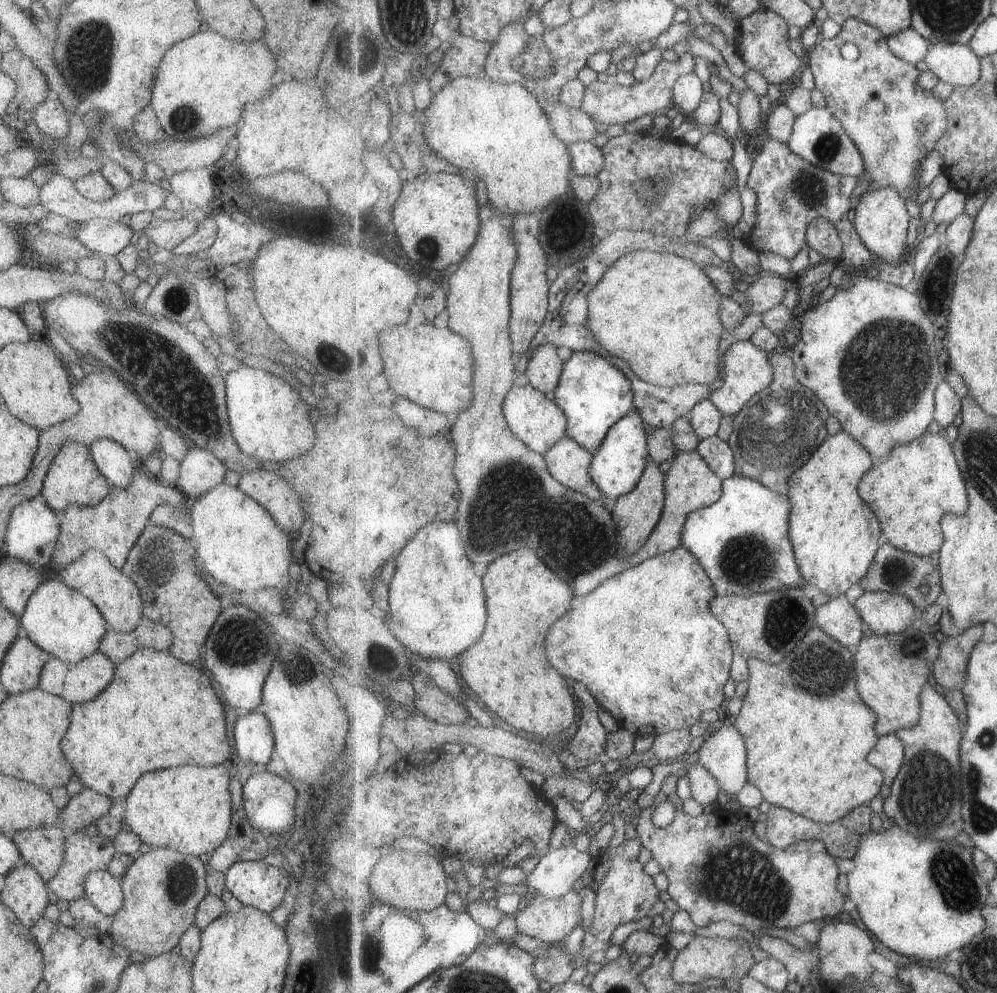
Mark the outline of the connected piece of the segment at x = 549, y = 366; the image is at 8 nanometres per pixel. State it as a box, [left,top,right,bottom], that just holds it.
[525,343,564,392]

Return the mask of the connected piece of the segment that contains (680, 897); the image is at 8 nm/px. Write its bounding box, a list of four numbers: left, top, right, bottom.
[635,773,845,934]

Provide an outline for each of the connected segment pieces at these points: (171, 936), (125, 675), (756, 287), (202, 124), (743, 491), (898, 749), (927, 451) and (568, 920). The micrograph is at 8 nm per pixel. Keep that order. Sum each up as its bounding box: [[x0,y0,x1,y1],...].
[[107,847,207,958],[60,648,229,801],[745,272,796,314],[149,29,279,141],[682,474,806,597],[869,733,906,787],[860,431,969,557],[514,888,582,944]]

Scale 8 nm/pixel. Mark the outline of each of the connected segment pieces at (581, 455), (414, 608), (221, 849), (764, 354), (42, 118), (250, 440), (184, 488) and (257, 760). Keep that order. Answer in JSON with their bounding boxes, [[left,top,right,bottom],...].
[[544,436,603,501],[382,521,487,660],[207,776,268,872],[710,339,774,415],[33,99,69,140],[222,364,316,465],[176,446,226,500],[234,712,274,765]]

